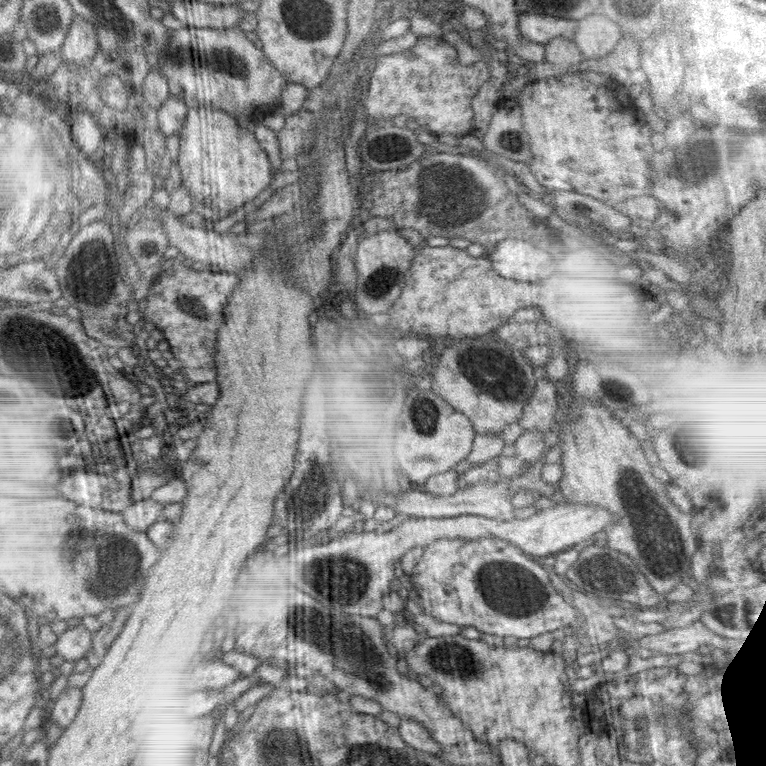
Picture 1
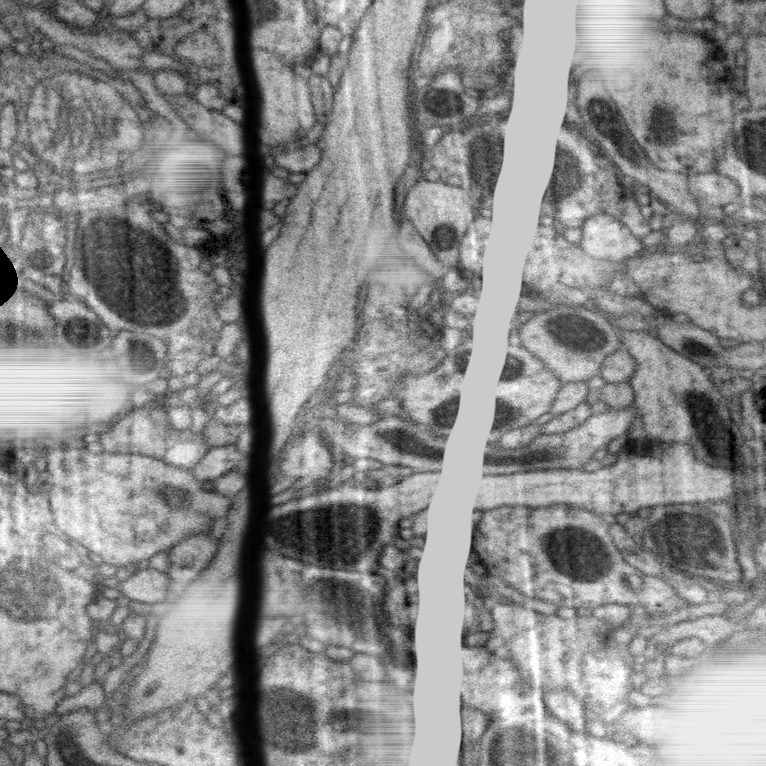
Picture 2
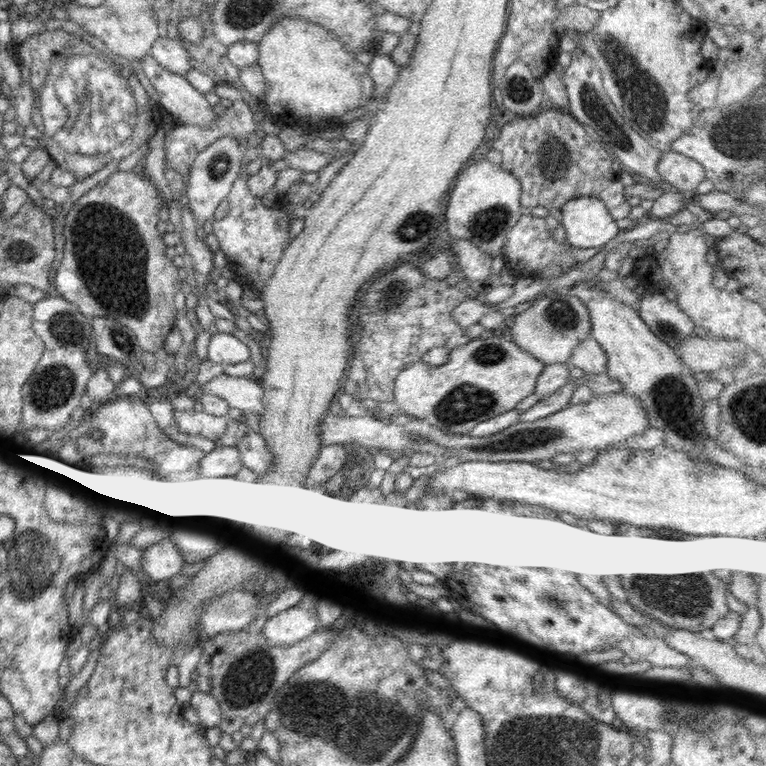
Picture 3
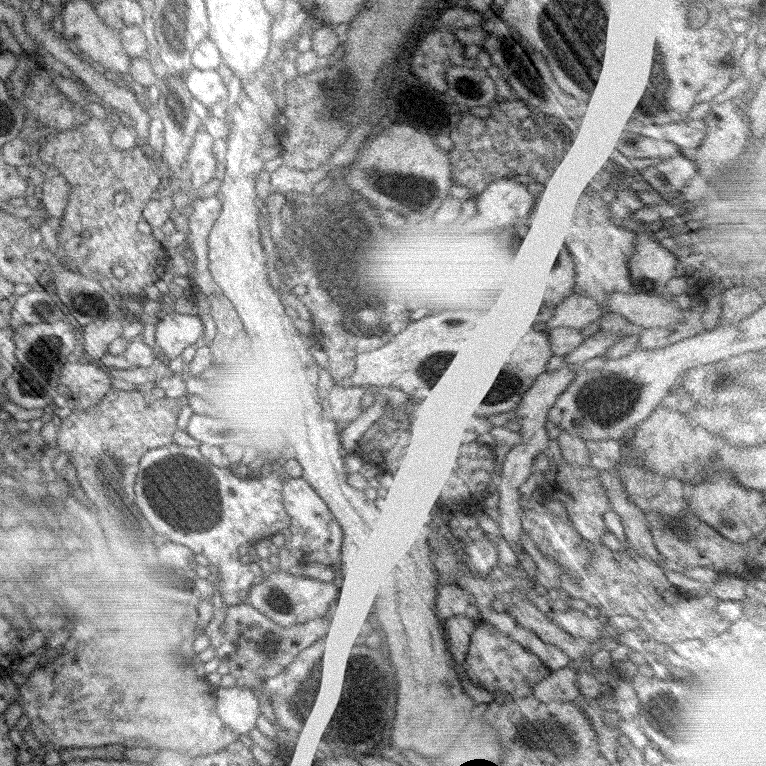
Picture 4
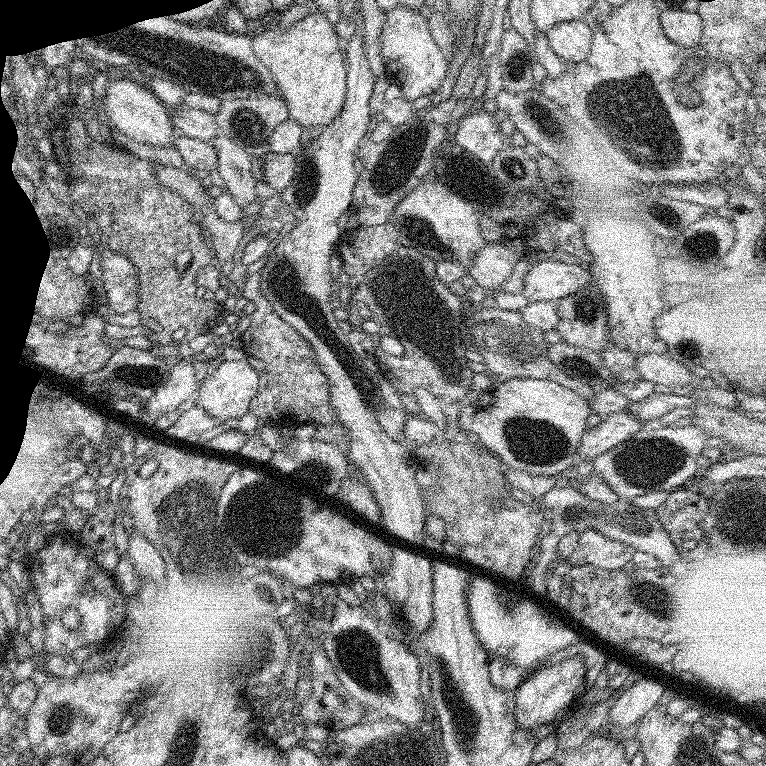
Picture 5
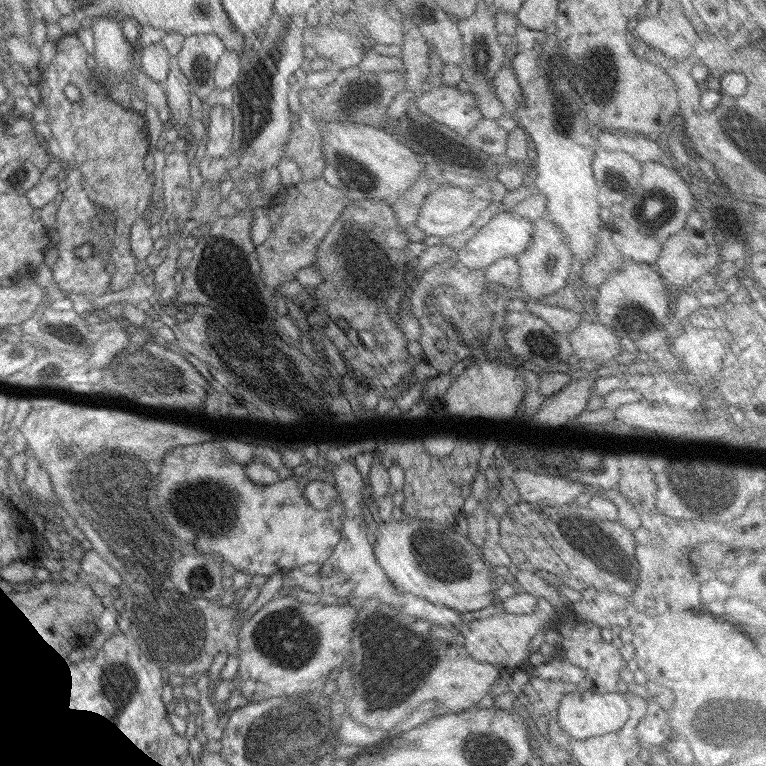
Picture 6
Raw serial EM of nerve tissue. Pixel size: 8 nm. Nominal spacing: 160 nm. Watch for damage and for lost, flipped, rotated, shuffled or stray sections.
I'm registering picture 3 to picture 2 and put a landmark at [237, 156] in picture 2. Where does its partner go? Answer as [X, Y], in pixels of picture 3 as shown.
[216, 149]

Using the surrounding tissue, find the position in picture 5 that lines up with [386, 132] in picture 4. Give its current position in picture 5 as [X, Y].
[443, 201]

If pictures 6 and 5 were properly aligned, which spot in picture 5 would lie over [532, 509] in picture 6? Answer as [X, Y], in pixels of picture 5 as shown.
[584, 572]

